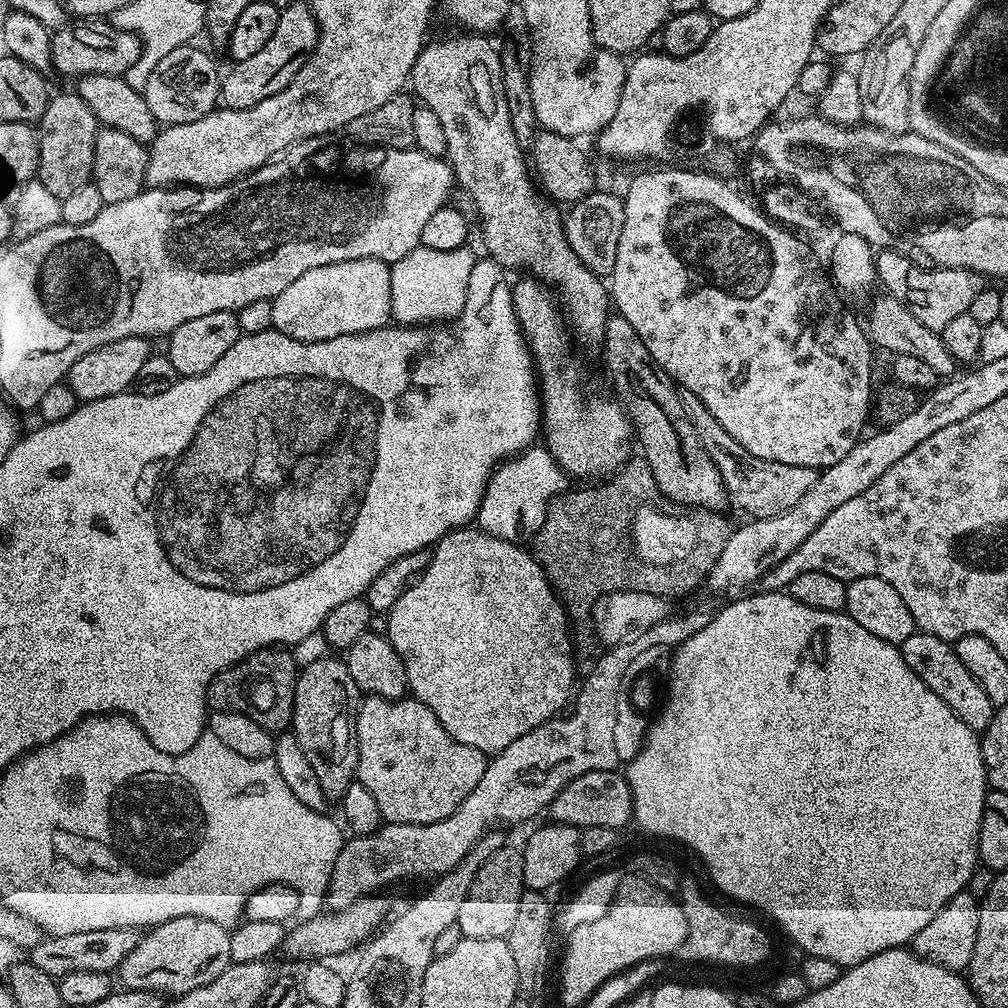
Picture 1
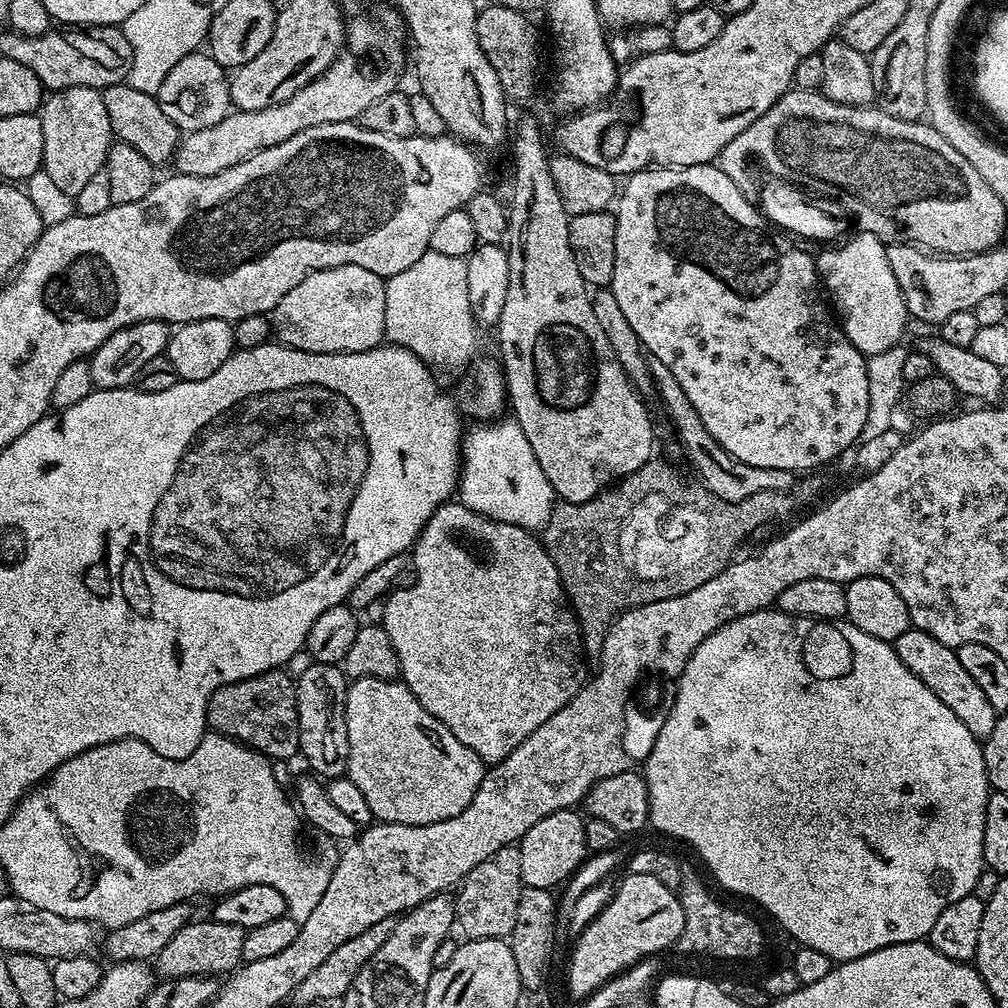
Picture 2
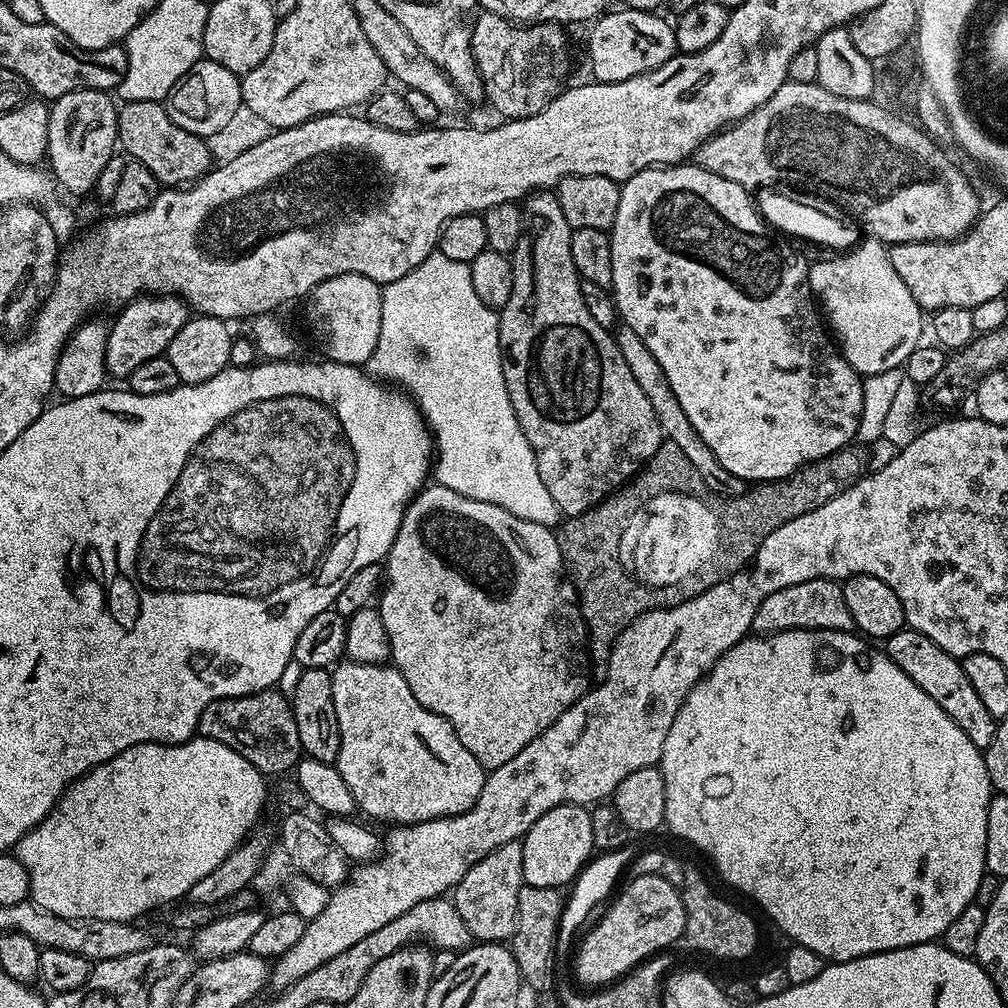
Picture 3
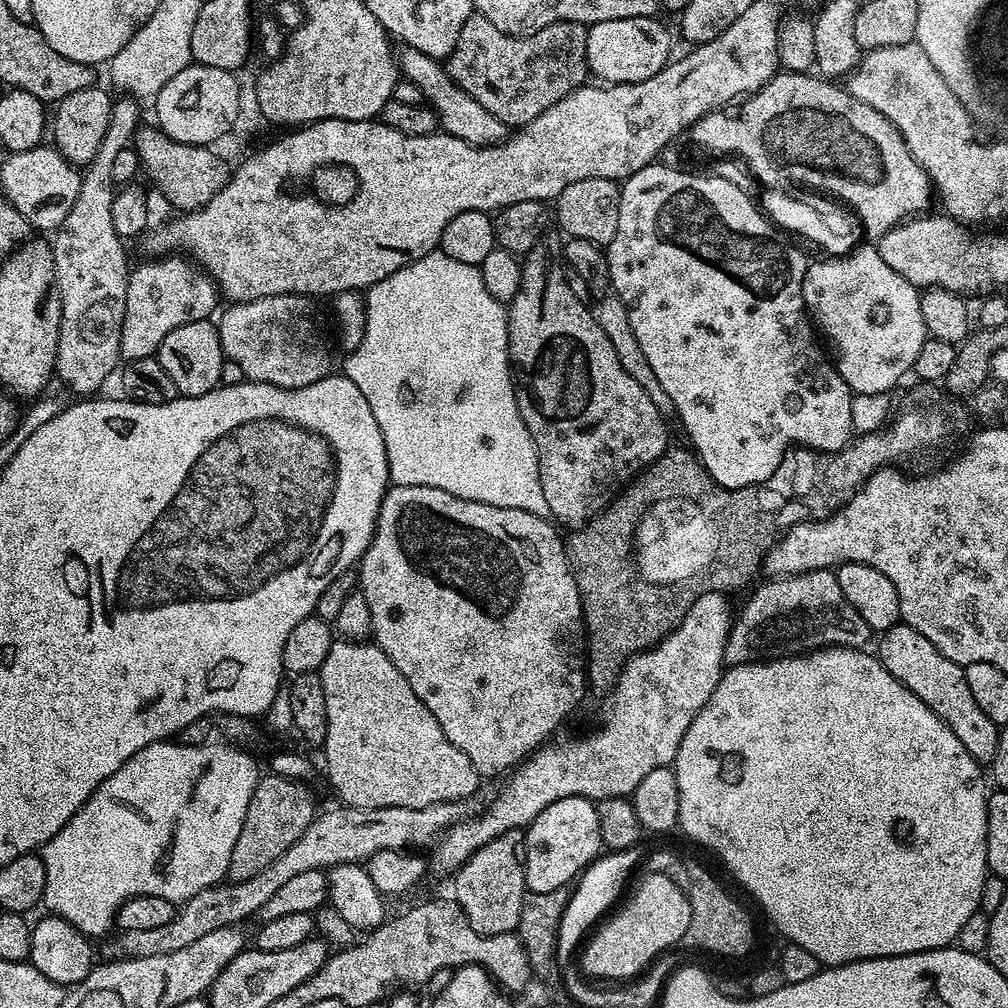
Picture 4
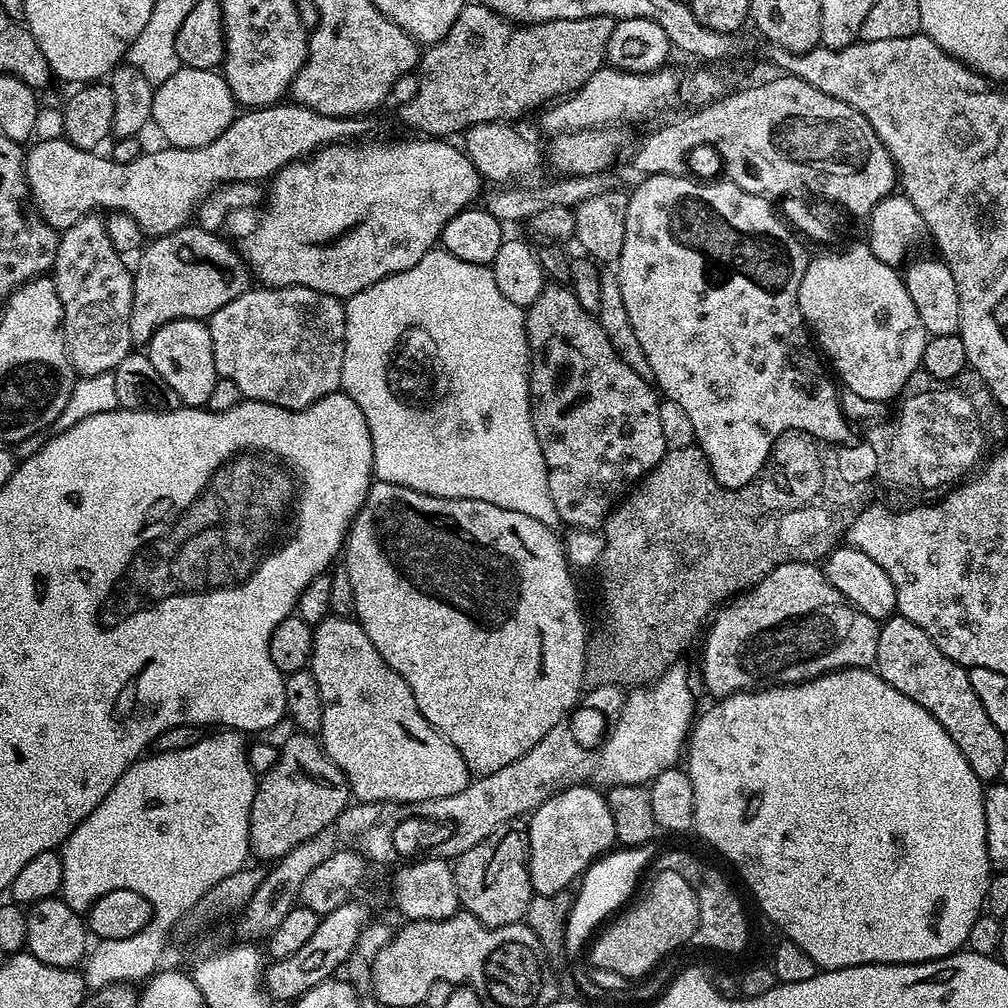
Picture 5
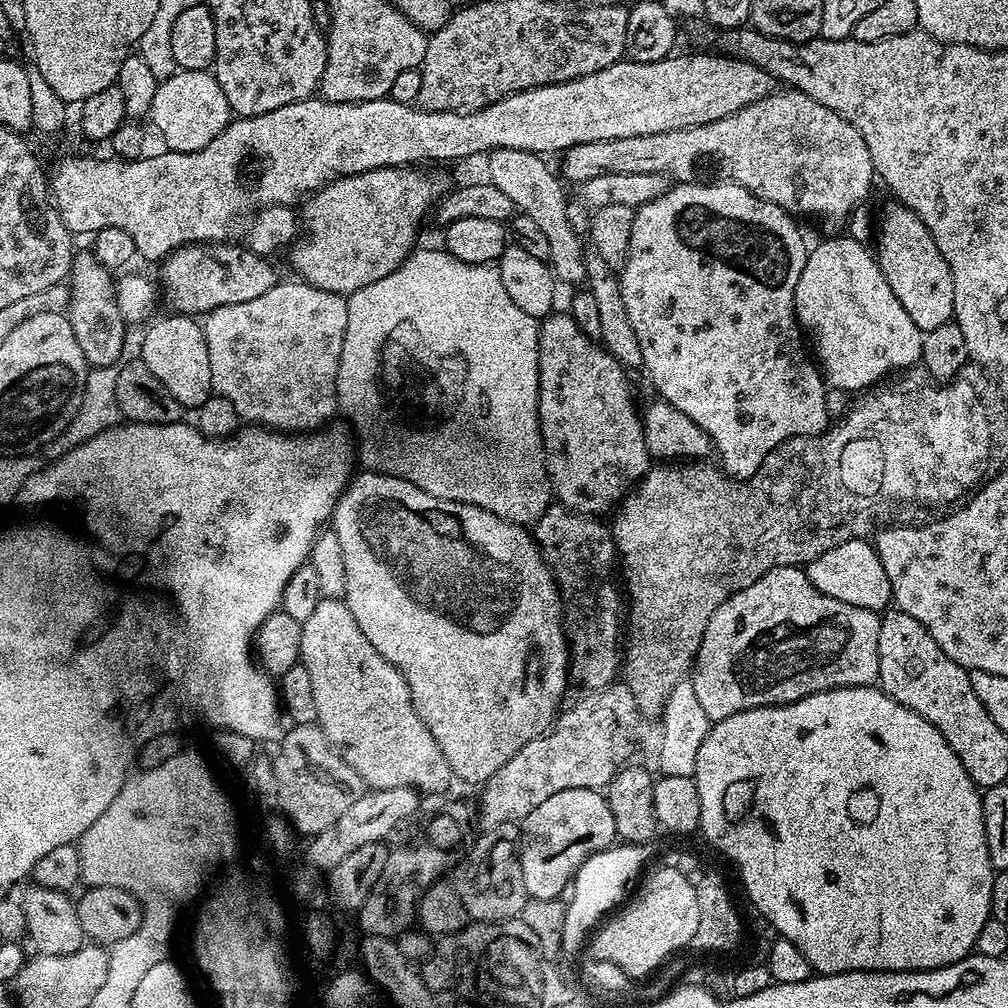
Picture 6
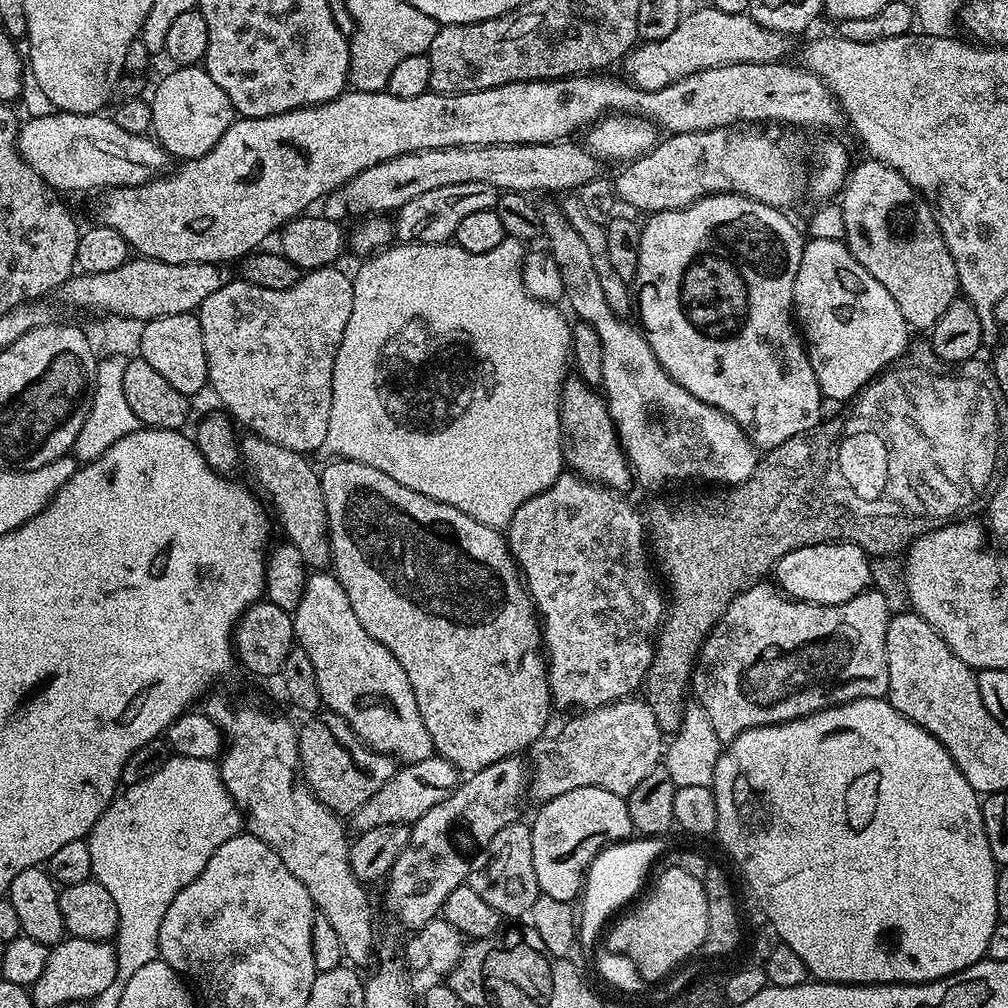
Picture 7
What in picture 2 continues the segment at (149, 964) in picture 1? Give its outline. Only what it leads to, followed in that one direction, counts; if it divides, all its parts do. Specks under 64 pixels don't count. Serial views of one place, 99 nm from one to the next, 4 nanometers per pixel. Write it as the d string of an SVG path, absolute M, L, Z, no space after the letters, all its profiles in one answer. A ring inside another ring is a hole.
M211 918L193 919L182 930L178 930L178 934L174 934L174 938L170 938L170 942L166 942L166 946L162 946L162 950L154 958L155 971L164 978L177 976L220 978L225 974L231 974L242 963L244 933L243 928L223 924Z

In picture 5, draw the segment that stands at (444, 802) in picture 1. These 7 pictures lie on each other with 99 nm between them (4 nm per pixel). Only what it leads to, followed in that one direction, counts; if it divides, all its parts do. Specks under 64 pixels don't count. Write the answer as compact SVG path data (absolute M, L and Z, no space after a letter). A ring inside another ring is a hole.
M335 614L315 625L312 633L312 659L310 671L320 687L324 703L322 726L318 733L325 756L328 756L348 779L351 795L365 804L380 804L393 800L396 804L419 805L421 800L446 798L466 790L470 773L462 754L434 726L422 718L410 686L374 650L374 642L355 619Z

